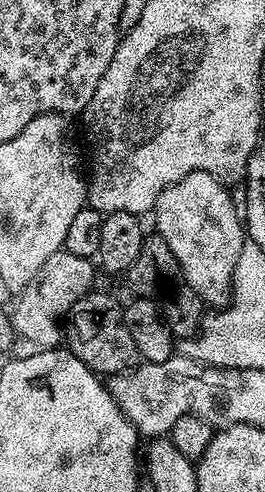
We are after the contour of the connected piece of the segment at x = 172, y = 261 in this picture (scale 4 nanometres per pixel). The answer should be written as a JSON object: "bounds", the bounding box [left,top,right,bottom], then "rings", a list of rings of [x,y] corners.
{"bounds":[126,235,206,341],"rings":[[[145,235],[142,250],[134,266],[128,268],[126,279],[128,279],[129,286],[136,291],[133,293],[137,297],[151,298],[159,302],[164,321],[170,326],[173,337],[177,341],[190,340],[199,333],[200,322],[206,315],[206,305],[198,298],[198,294],[194,294],[194,290],[190,290],[178,266],[178,258],[170,254],[170,246],[166,246],[166,242],[160,235]]]}

